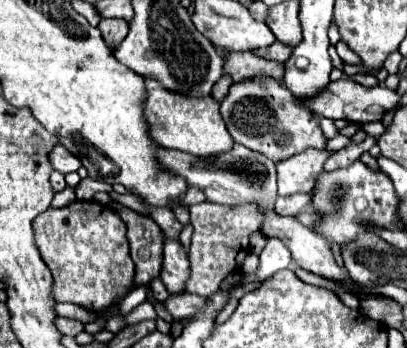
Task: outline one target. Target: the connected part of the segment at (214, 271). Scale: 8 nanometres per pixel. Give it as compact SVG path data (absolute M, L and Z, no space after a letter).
M201 202L189 208L193 236L189 246L189 262L191 262L191 278L187 280L187 292L199 296L211 296L223 284L223 280L241 270L247 254L249 254L249 234L259 230L259 208L251 208L251 204L243 204L237 208L217 206L211 202Z

